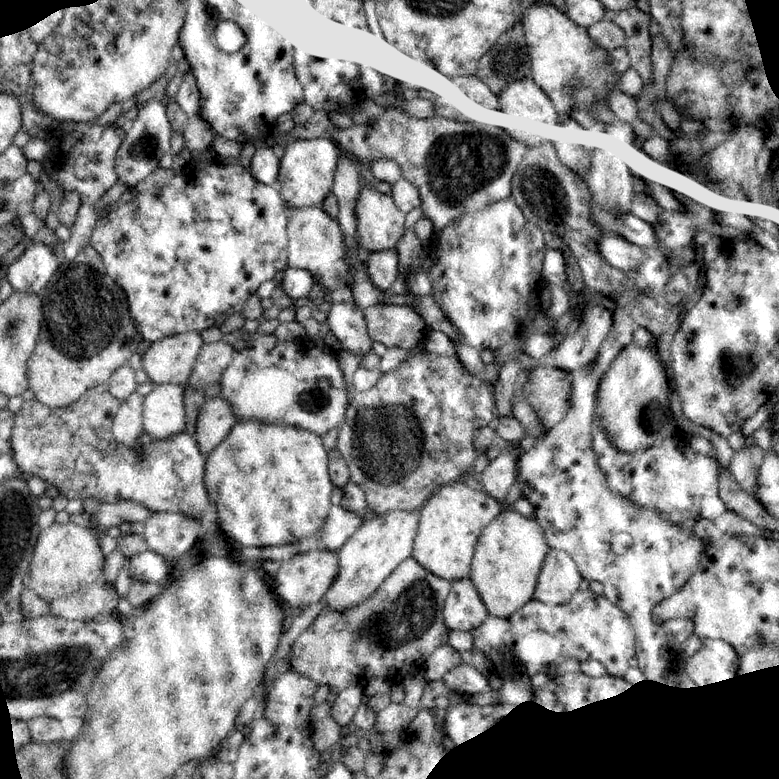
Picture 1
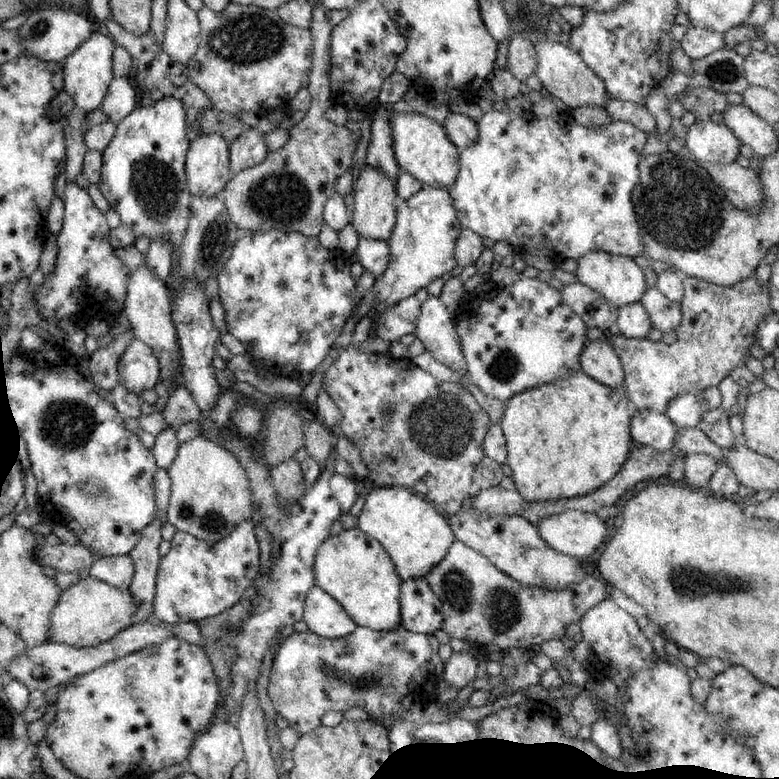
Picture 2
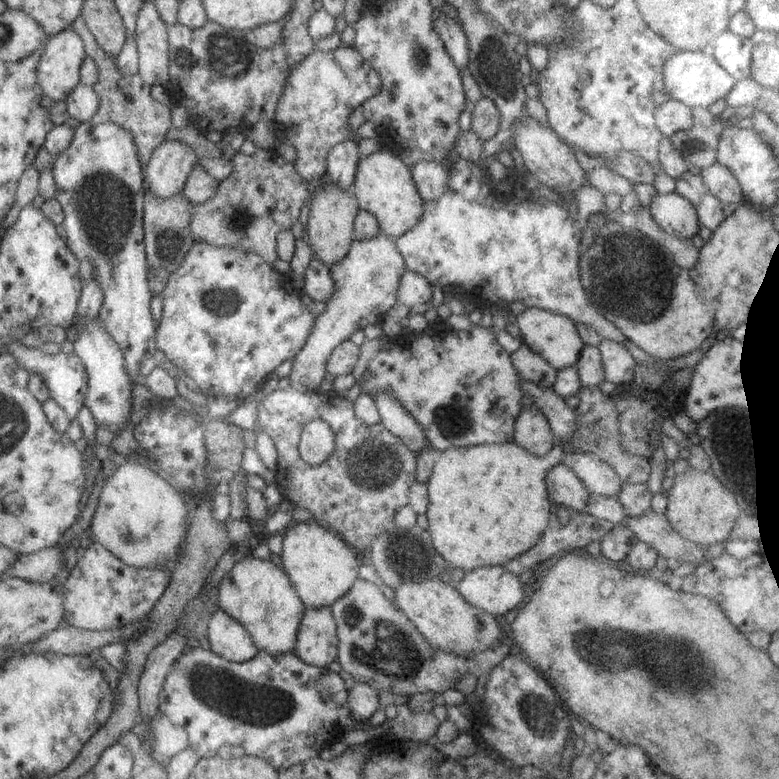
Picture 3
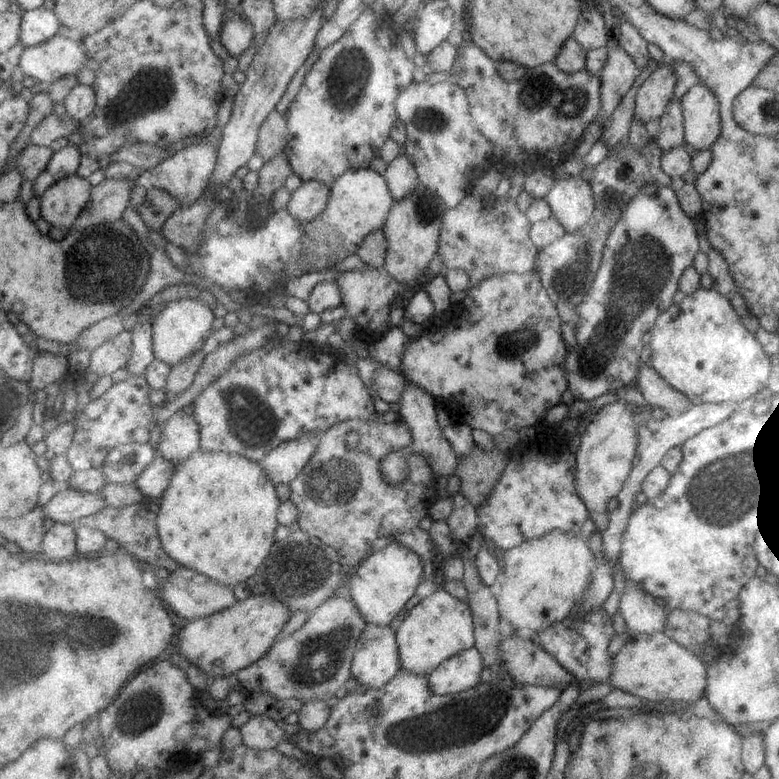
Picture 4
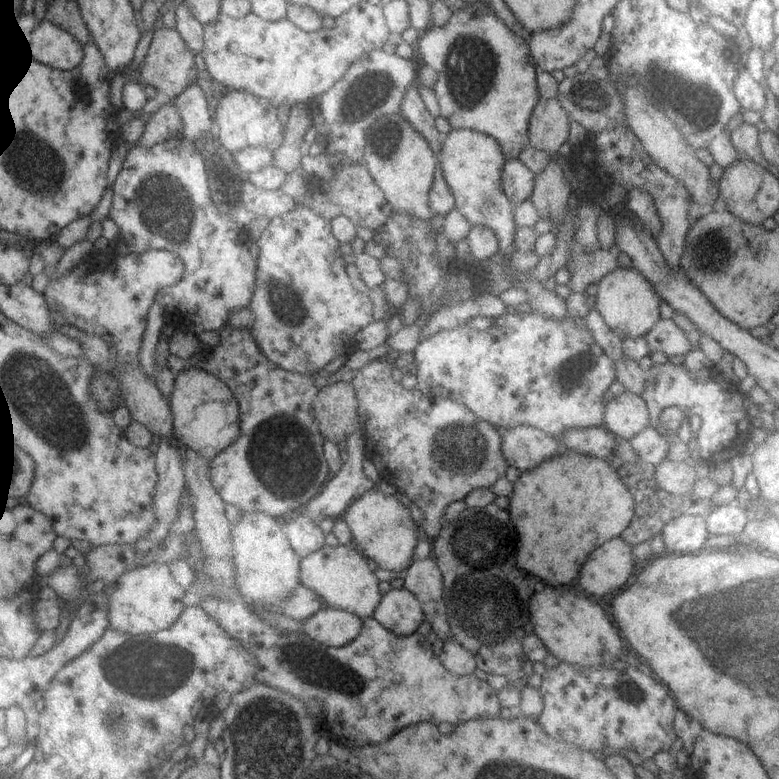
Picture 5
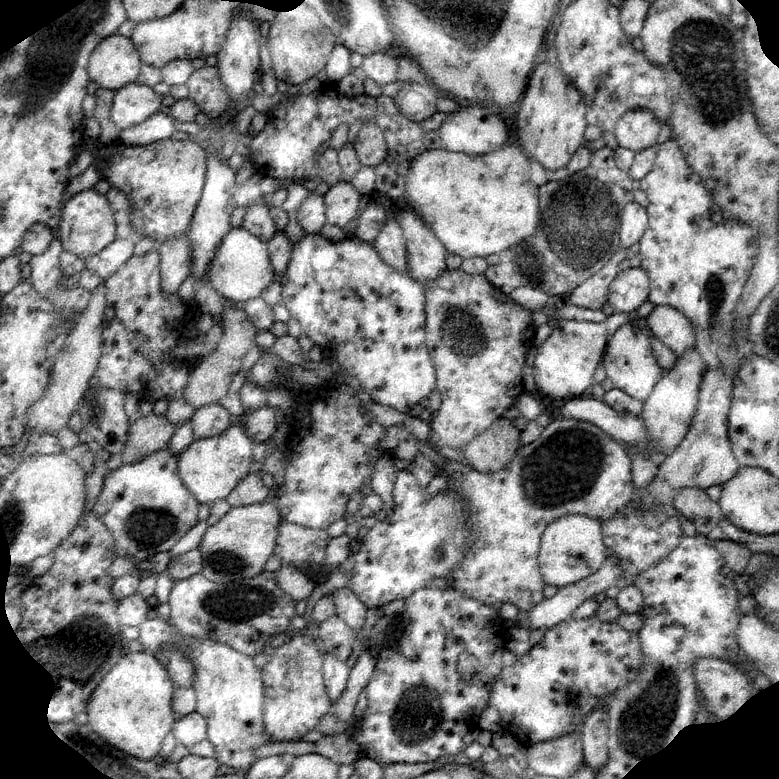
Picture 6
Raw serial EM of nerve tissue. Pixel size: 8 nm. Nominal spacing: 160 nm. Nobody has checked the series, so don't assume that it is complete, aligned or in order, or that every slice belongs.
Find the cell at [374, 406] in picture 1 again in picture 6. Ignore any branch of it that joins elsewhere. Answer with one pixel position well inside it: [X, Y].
[478, 337]

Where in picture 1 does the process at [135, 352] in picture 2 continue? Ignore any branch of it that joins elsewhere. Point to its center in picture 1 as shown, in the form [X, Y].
[628, 258]

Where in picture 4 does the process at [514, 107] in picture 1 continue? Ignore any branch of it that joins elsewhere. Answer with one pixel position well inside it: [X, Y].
[569, 200]

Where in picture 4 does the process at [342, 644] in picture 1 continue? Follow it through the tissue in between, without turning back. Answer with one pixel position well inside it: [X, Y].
[311, 663]

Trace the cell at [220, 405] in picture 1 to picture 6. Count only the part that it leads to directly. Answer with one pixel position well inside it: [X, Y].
[341, 200]

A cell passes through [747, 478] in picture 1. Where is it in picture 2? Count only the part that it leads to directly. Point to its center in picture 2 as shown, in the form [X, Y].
[119, 570]

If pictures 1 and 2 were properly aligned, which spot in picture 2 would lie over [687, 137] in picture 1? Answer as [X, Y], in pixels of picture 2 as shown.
[69, 264]

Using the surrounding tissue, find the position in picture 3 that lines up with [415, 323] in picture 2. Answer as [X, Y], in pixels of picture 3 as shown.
[354, 363]

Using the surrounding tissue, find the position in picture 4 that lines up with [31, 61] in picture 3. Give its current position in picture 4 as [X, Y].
[727, 129]

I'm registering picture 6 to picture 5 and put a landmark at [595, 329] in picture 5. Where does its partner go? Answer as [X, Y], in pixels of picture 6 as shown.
[286, 278]

